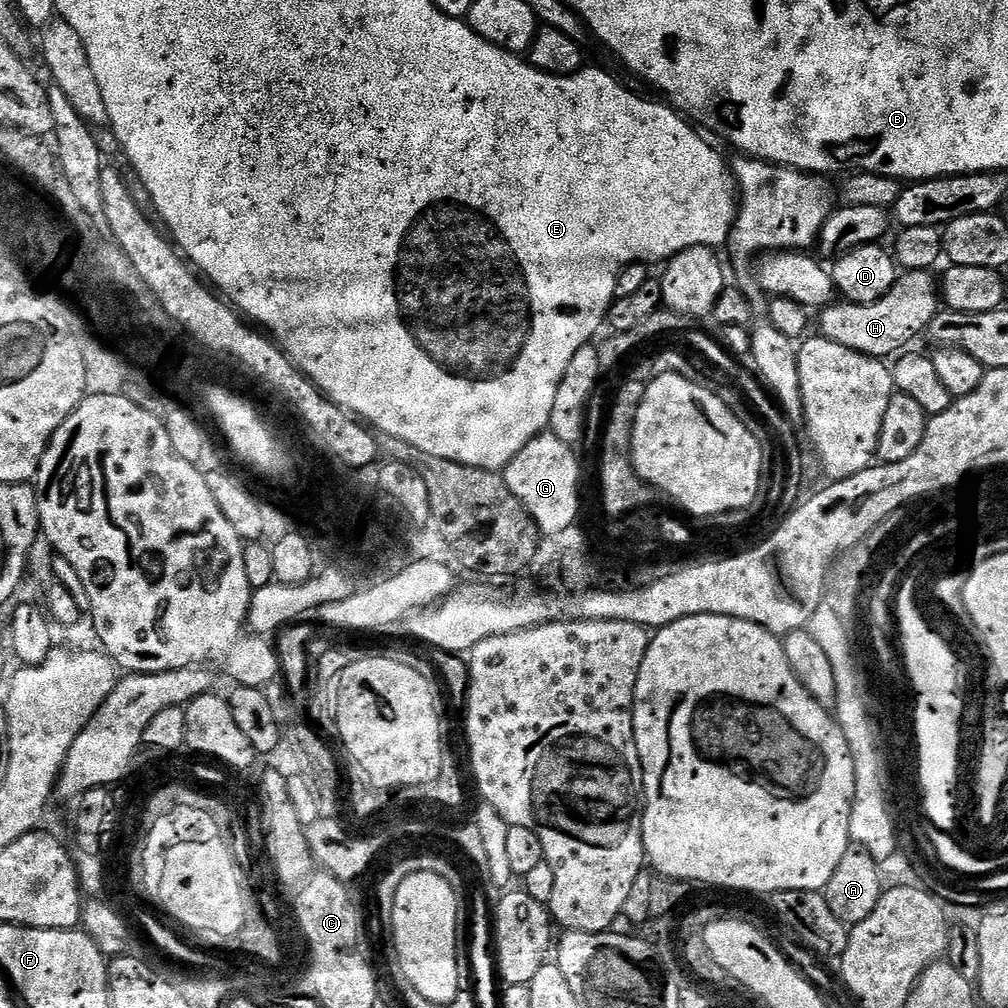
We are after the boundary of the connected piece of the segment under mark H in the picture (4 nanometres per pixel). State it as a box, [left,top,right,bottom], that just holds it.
[819,271,942,358]

